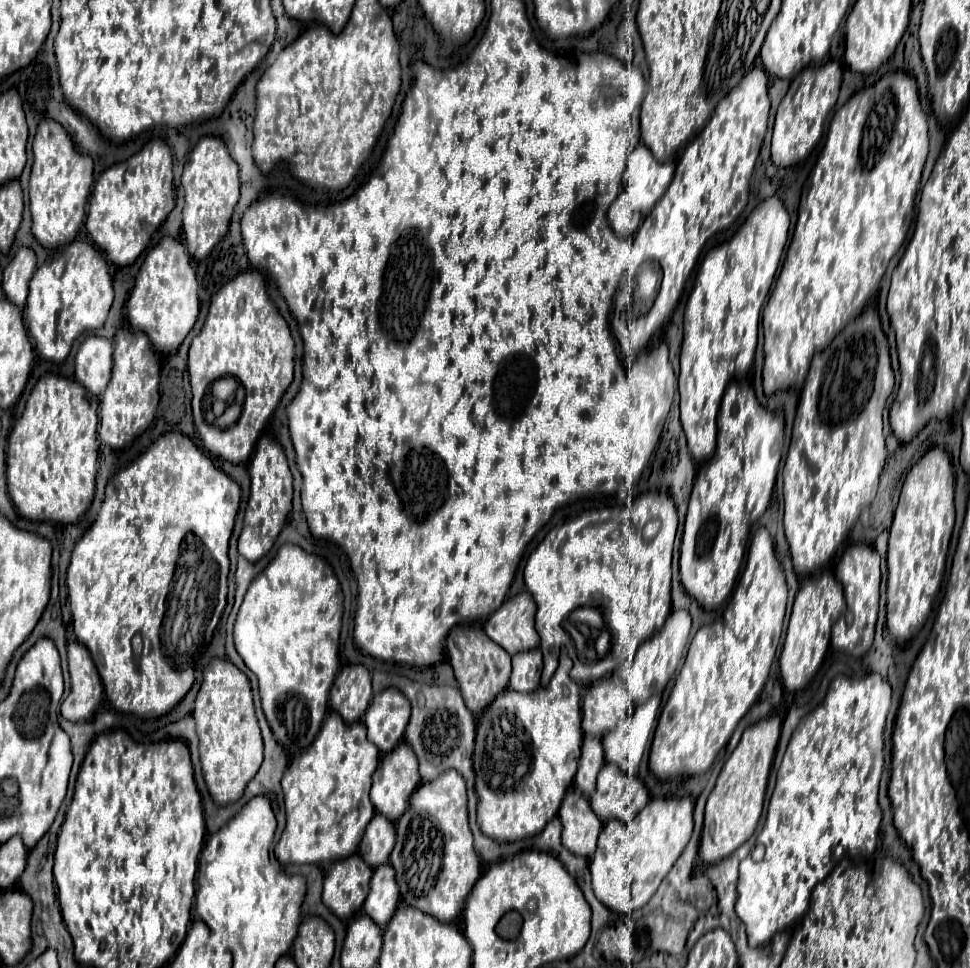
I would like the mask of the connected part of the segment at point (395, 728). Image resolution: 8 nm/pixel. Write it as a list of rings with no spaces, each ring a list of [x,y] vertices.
[[[388,687],[374,695],[366,715],[362,717],[368,739],[382,751],[392,751],[404,735],[404,727],[410,719],[410,701],[396,689]]]

